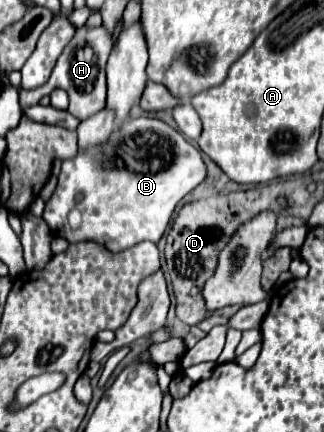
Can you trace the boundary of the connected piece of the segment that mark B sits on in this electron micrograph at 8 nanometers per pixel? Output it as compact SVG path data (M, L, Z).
M156 118L126 120L114 128L104 144L80 150L74 158L62 162L58 186L44 208L44 220L48 222L54 236L60 236L70 244L96 242L116 254L144 240L158 242L170 222L176 204L204 178L206 166L200 152L174 128Z

